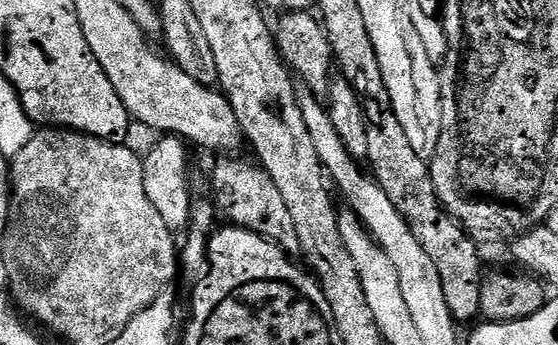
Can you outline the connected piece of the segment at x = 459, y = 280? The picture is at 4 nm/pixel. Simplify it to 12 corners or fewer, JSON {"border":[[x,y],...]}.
{"border":[[366,117],[371,173],[439,268],[480,315],[478,243],[441,205],[398,118]]}

